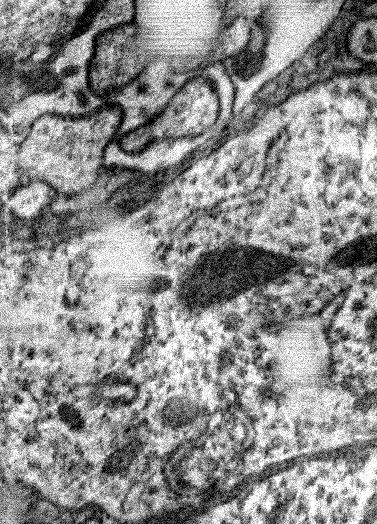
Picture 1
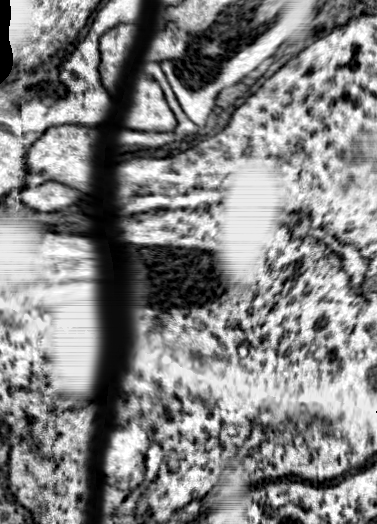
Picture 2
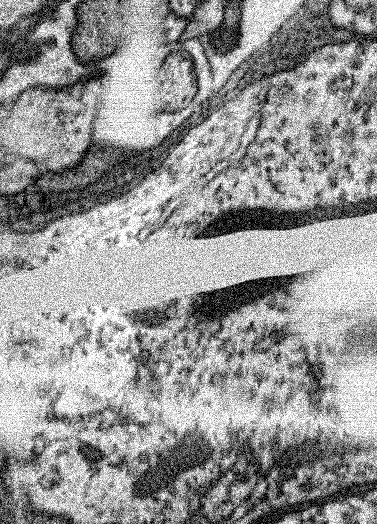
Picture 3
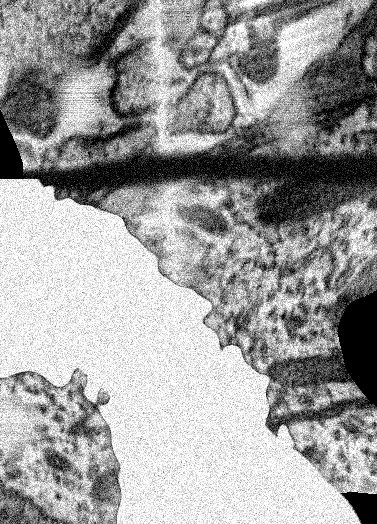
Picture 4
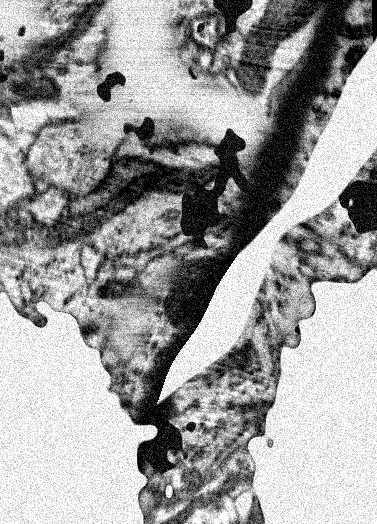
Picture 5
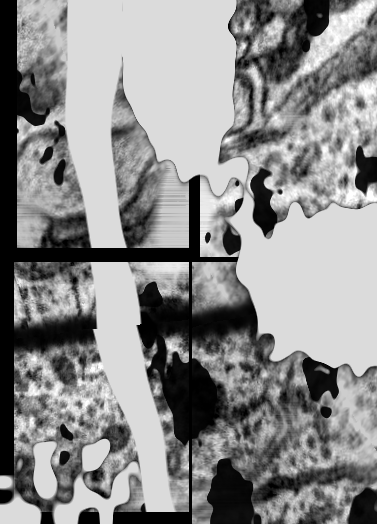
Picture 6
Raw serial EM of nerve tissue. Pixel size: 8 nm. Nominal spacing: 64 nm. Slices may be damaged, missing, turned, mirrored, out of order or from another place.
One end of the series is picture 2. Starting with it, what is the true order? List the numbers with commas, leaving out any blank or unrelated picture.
2, 5, 6, 1, 3, 4

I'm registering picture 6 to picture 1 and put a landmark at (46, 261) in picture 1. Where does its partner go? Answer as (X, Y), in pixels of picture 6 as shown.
(59, 290)

